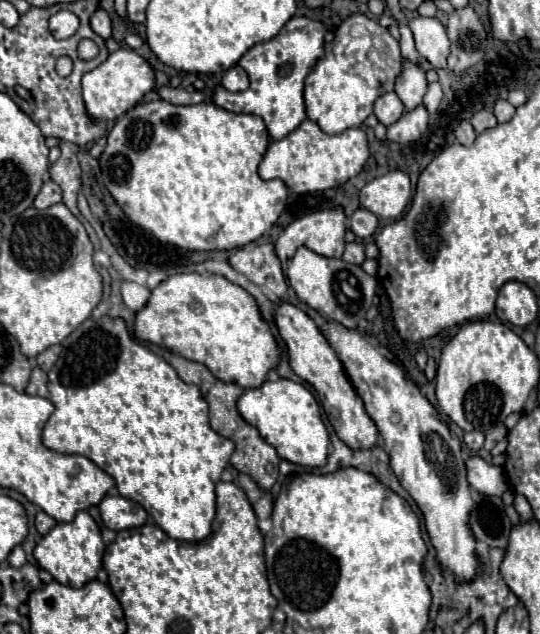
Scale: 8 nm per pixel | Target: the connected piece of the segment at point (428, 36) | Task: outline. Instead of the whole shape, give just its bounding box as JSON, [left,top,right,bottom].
[410,16,450,70]

